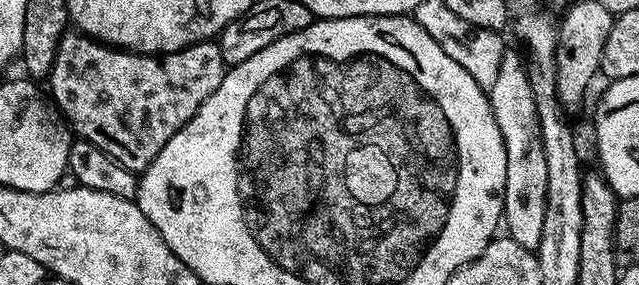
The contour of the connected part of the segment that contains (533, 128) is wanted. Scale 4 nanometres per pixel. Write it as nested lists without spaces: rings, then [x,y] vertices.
[[[511,47],[504,48],[501,71],[489,91],[493,119],[501,131],[507,156],[507,178],[503,192],[503,221],[506,232],[521,247],[535,251],[539,248],[541,227],[545,223],[545,203],[547,202],[547,172],[543,141],[539,138],[539,116],[533,103],[533,91],[527,78],[524,58]]]

